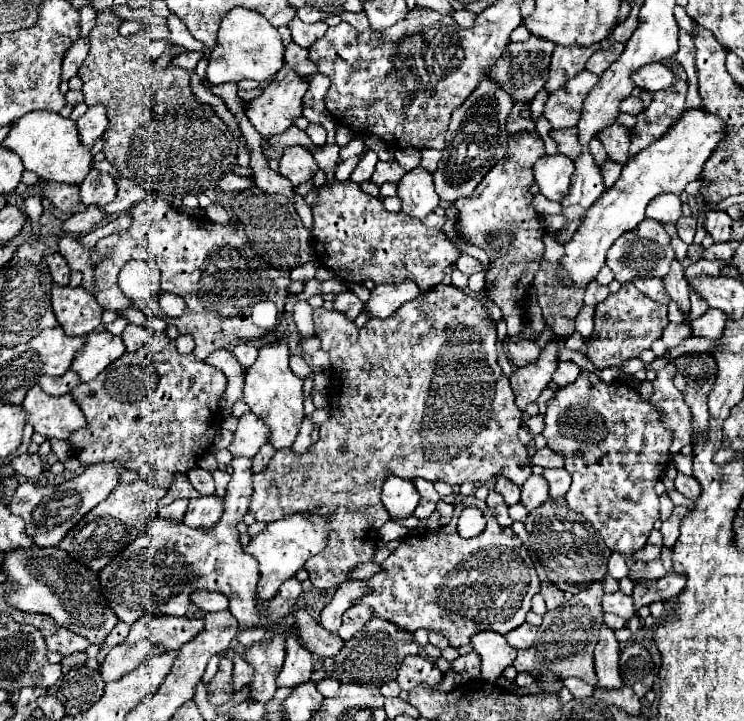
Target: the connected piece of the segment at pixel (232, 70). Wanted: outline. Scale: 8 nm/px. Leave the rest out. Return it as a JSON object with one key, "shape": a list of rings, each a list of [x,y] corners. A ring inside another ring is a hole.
{"shape":[[[232,9],[220,25],[218,45],[208,59],[206,79],[212,85],[239,82],[243,79],[263,82],[272,79],[284,65],[284,45],[276,27],[272,27],[266,17],[250,9]]]}

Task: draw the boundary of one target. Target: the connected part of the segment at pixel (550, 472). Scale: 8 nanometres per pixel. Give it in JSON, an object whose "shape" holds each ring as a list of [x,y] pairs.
{"shape":[[[544,469],[544,477],[550,483],[550,497],[564,497],[570,489],[570,475],[566,469]]]}

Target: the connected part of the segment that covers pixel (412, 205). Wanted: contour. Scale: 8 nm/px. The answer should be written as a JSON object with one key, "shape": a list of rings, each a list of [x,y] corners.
{"shape":[[[416,167],[400,179],[398,197],[402,199],[402,211],[416,219],[424,219],[440,203],[434,191],[432,175],[424,167]]]}

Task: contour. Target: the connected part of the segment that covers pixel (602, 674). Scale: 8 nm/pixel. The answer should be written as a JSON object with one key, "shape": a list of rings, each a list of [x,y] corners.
{"shape":[[[602,623],[600,627],[600,639],[596,643],[594,659],[596,659],[598,687],[600,689],[620,689],[622,687],[622,679],[618,671],[620,643],[614,637],[614,629],[610,629],[606,623]]]}

